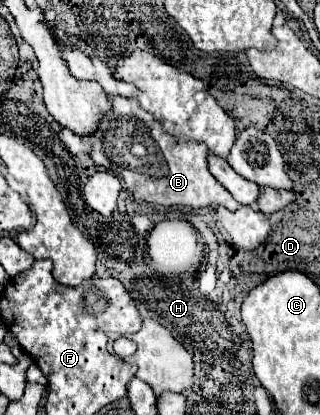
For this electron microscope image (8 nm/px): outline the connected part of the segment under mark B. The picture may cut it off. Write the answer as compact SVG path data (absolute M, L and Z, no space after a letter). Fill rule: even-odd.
M109 95L113 113L105 115L105 121L97 127L97 133L81 137L91 145L91 159L95 165L115 163L115 173L125 181L127 189L139 201L157 205L187 205L187 207L217 207L223 205L235 211L241 205L255 205L259 187L253 181L245 181L235 173L223 157L209 153L205 145L197 141L185 141L169 133L169 127L151 117L135 99ZM209 161L209 169L207 169ZM233 195L233 197L231 197Z

